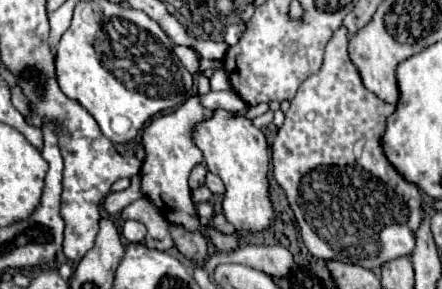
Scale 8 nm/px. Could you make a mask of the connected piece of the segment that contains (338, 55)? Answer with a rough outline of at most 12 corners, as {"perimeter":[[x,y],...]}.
{"perimeter":[[346,28],[272,144],[304,244],[374,270],[422,196],[380,142]]}

